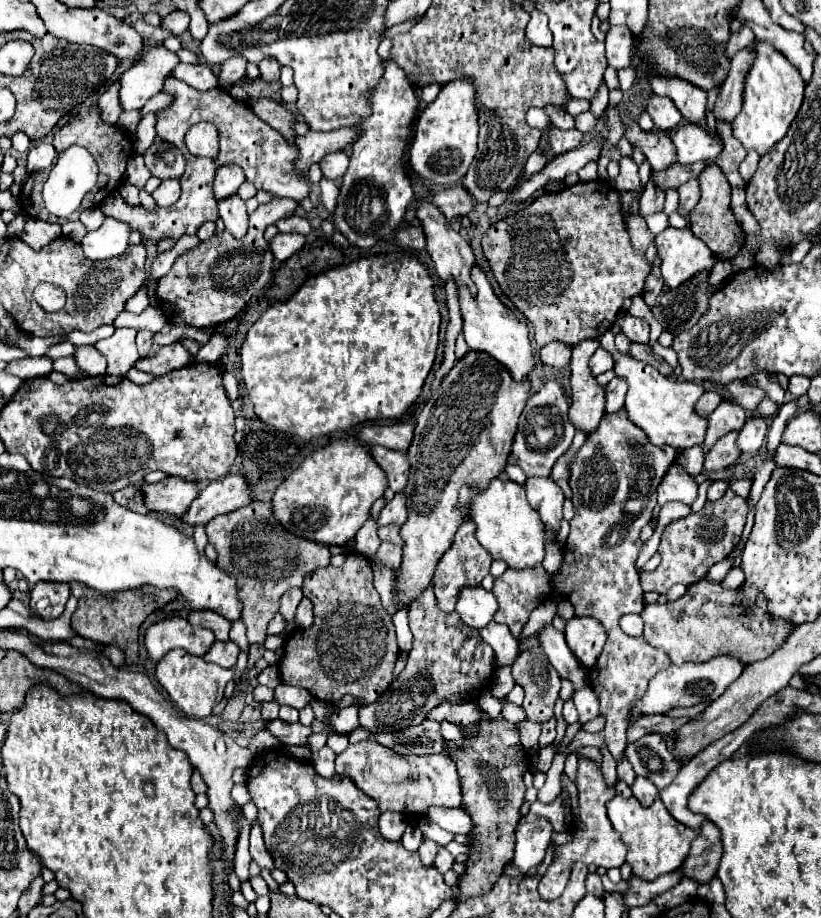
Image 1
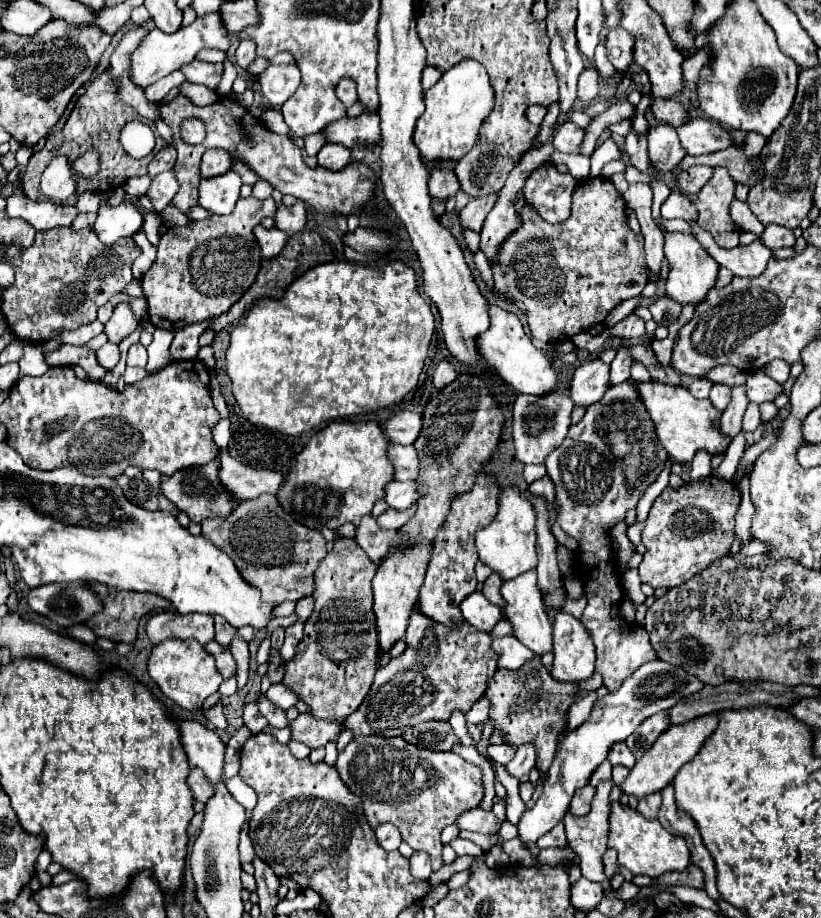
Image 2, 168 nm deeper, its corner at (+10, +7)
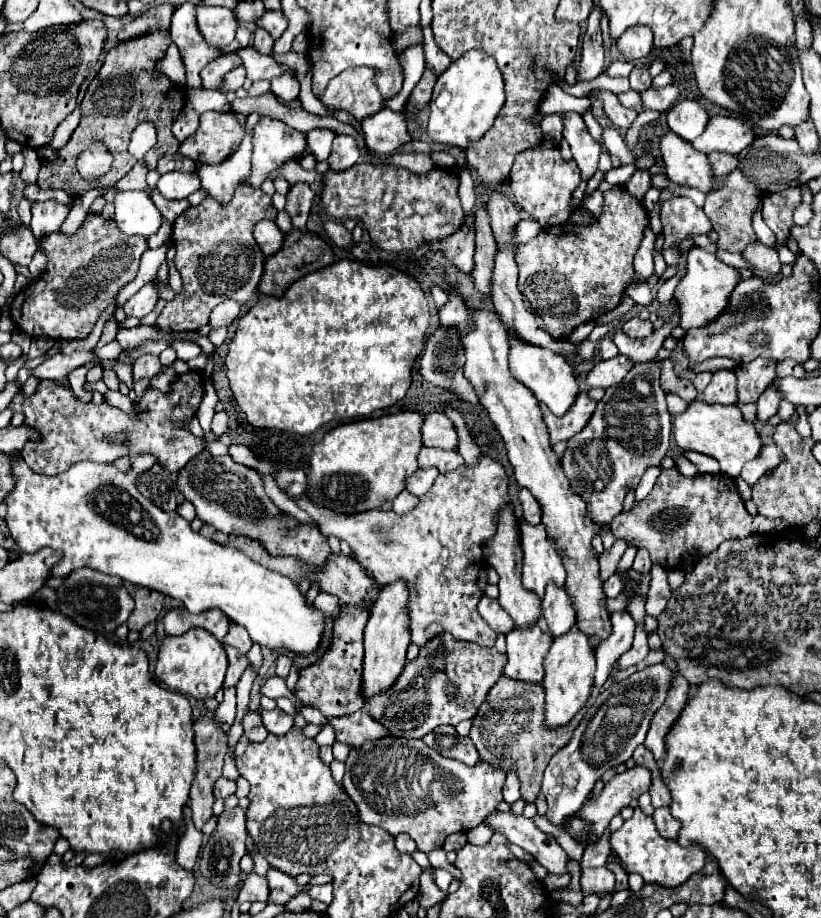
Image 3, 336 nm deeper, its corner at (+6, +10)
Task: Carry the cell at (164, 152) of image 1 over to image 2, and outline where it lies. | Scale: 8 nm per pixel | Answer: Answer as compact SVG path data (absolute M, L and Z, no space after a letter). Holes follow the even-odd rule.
M168 145L160 153L154 155L154 159L148 165L148 175L156 177L162 171L170 171L174 167L174 163L176 163L176 149L172 145Z

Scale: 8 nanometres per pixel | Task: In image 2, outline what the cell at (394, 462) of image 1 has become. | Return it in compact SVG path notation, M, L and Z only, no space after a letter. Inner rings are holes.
M392 443L388 447L390 463L394 465L394 481L410 481L418 475L418 455L412 447Z

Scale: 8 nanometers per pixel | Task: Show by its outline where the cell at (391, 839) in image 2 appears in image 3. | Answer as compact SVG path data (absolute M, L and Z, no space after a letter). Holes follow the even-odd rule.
M400 834L400 836L396 836L396 848L398 848L402 854L412 854L412 852L416 852L416 842L414 842L410 836Z

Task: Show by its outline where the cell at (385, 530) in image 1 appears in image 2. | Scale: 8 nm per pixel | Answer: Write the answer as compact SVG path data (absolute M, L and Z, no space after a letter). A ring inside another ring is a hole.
M386 509L380 517L376 517L378 527L380 529L400 529L410 517L412 517L414 509L406 509L406 511L396 511L396 509Z

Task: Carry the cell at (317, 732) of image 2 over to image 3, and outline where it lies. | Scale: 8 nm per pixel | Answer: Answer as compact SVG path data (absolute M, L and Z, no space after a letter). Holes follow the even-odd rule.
M358 710L356 714L342 716L342 718L332 718L330 720L332 728L336 730L336 740L344 742L348 746L362 746L366 740L378 740L382 736L390 736L390 732L372 718L372 714L366 710Z

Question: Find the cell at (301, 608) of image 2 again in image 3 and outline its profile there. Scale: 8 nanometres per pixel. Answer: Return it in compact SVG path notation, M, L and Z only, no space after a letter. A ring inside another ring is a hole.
M320 592L314 600L314 606L320 608L322 612L330 614L332 618L336 618L340 614L340 604L338 604L338 598L332 596L332 594L326 594L326 592Z

